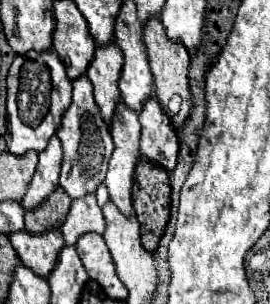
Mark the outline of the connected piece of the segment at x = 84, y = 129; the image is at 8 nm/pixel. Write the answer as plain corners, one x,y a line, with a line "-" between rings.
86,75
74,79
72,103
64,111
62,123
56,131
56,135
64,147
60,185
72,199
78,199
86,193
94,193
106,175
106,161
110,159
110,153
112,153
112,137
110,137
108,125
104,125
104,119
94,101
94,95
92,95
92,83

